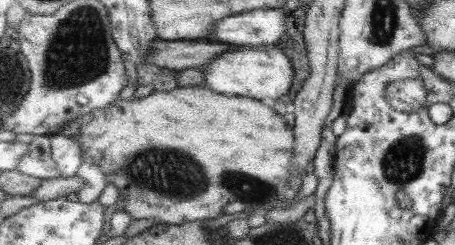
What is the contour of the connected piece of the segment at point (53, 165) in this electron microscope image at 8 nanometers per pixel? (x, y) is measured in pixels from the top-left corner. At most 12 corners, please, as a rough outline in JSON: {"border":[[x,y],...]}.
{"border":[[38,135],[21,160],[21,173],[61,177],[51,136]]}

